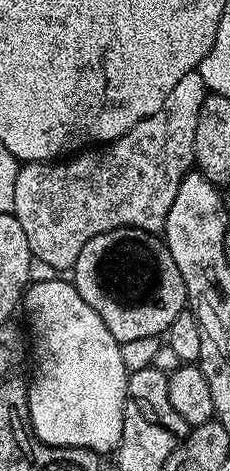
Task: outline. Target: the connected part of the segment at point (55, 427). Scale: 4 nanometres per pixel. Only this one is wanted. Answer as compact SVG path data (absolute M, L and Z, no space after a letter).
M68 278L30 282L23 296L23 311L29 318L27 335L31 340L31 382L29 385L29 420L41 443L52 447L82 447L98 453L116 452L123 433L125 390L129 376L123 365L121 344L103 325L103 317L79 297Z

